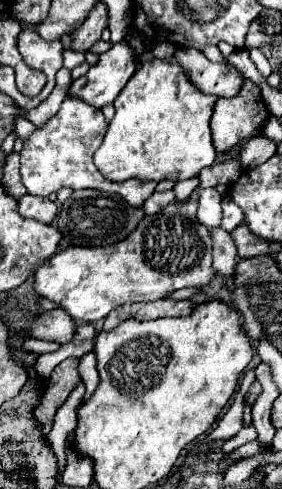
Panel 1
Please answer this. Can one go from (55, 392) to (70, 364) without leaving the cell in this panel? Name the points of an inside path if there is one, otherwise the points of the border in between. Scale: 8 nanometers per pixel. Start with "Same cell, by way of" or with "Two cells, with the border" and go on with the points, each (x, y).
Same cell, by way of (63, 378)

